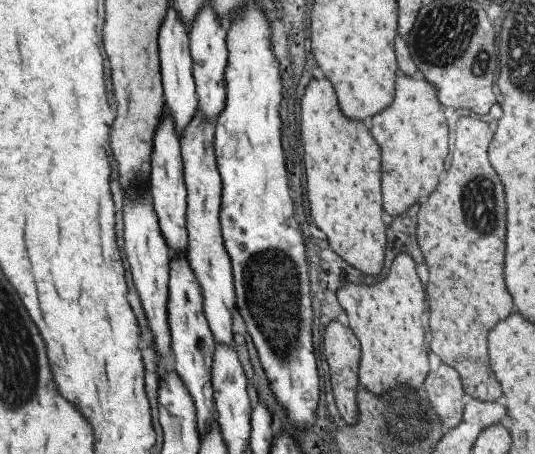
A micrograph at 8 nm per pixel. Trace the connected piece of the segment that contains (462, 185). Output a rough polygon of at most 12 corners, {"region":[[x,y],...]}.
{"region":[[469,116],[421,202],[431,350],[503,402],[487,330],[511,312],[491,130]]}

